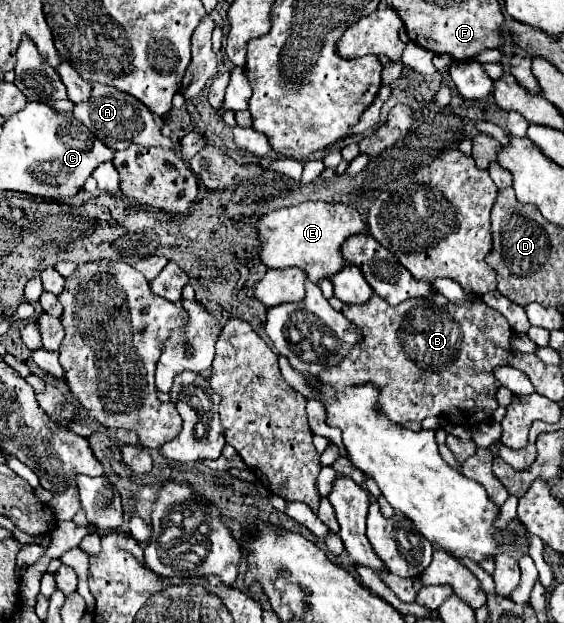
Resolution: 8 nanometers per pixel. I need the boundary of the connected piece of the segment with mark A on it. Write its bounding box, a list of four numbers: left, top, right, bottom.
[73,84,165,150]

